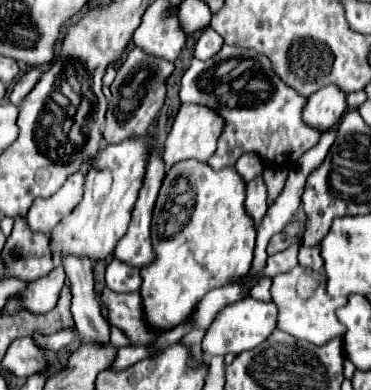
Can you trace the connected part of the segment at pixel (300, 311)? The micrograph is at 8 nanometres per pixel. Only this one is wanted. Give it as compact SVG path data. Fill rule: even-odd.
M295 266L291 272L285 272L285 274L279 274L273 278L273 284L271 284L271 300L277 304L279 308L279 320L277 320L277 328L299 338L299 340L307 340L315 346L321 346L325 342L329 342L331 338L335 336L341 336L343 334L343 324L337 320L335 312L337 308L341 308L343 304L347 304L347 298L329 298L327 292L325 292L325 286L323 286L323 296L319 298L317 294L313 294L311 298L303 300L297 296L297 280L299 276L305 272L305 268L301 266ZM323 300L323 308L319 308L319 302Z

